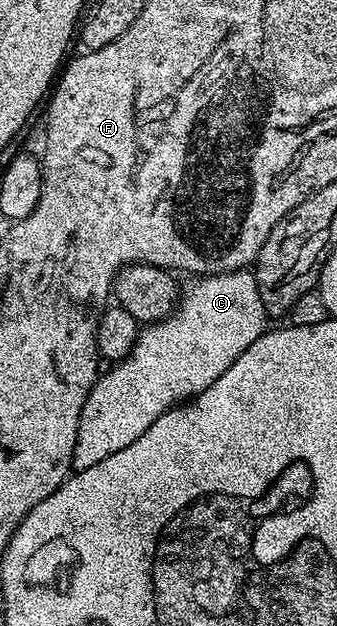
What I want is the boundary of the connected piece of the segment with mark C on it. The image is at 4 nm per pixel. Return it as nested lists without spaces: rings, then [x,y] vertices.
[[[253,270],[203,275],[191,283],[194,284],[187,291],[185,288],[181,292],[174,310],[164,319],[145,324],[139,330],[138,339],[131,351],[115,362],[110,367],[111,371],[103,370],[94,382],[94,387],[88,393],[88,401],[84,401],[84,409],[80,413],[72,464],[74,471],[100,465],[104,457],[112,457],[112,453],[120,453],[120,449],[132,445],[132,441],[141,437],[148,425],[156,421],[156,417],[204,393],[204,389],[208,389],[216,377],[224,377],[228,365],[232,365],[232,361],[236,361],[236,357],[240,357],[240,353],[244,353],[252,341],[256,341],[268,330],[268,316],[264,301],[260,301],[260,289],[256,285]]]

